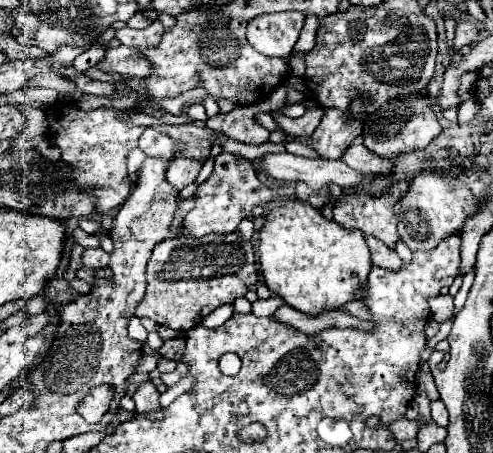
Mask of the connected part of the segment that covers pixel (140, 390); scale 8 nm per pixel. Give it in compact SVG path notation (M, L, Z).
M150 379L136 385L136 391L132 393L132 399L136 403L136 413L146 415L146 417L162 417L158 397L160 397L160 393L156 391L156 387Z

